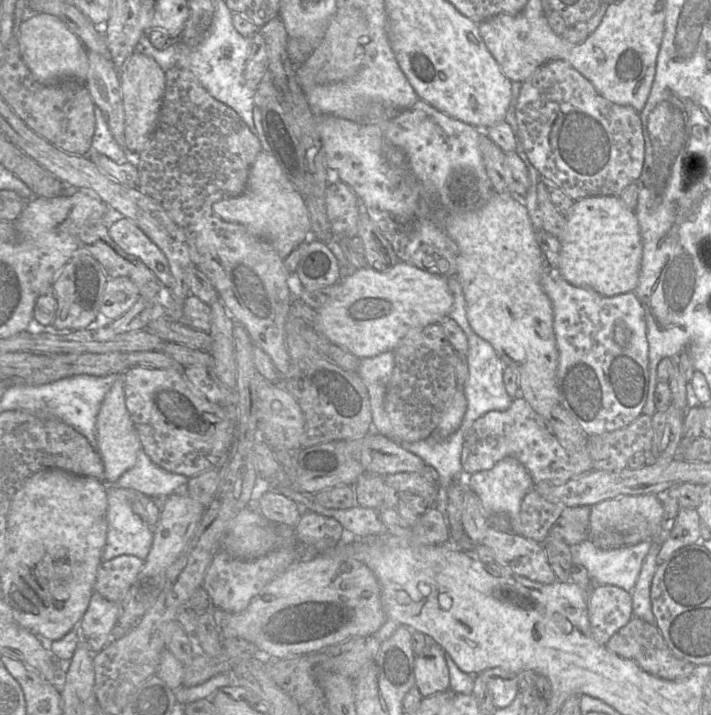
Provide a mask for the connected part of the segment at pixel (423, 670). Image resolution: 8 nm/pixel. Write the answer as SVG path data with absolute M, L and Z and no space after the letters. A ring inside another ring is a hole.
M428 639L424 650L414 657L414 678L422 698L449 690L445 652Z

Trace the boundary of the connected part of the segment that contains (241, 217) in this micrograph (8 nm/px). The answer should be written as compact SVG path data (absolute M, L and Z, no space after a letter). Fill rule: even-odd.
M260 151L256 156L243 193L215 202L212 209L220 219L242 224L254 235L270 242L282 259L311 237L304 200L285 178L276 159L269 152Z

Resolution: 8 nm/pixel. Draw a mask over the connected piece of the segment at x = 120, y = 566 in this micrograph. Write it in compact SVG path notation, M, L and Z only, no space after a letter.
M122 555L102 562L97 570L94 592L111 602L122 604L143 563L143 560L132 555Z

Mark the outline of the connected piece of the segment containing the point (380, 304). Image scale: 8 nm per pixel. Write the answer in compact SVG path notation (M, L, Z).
M398 261L386 271L354 270L337 283L337 294L316 311L313 329L358 359L393 351L409 333L449 316L453 305L448 279Z

